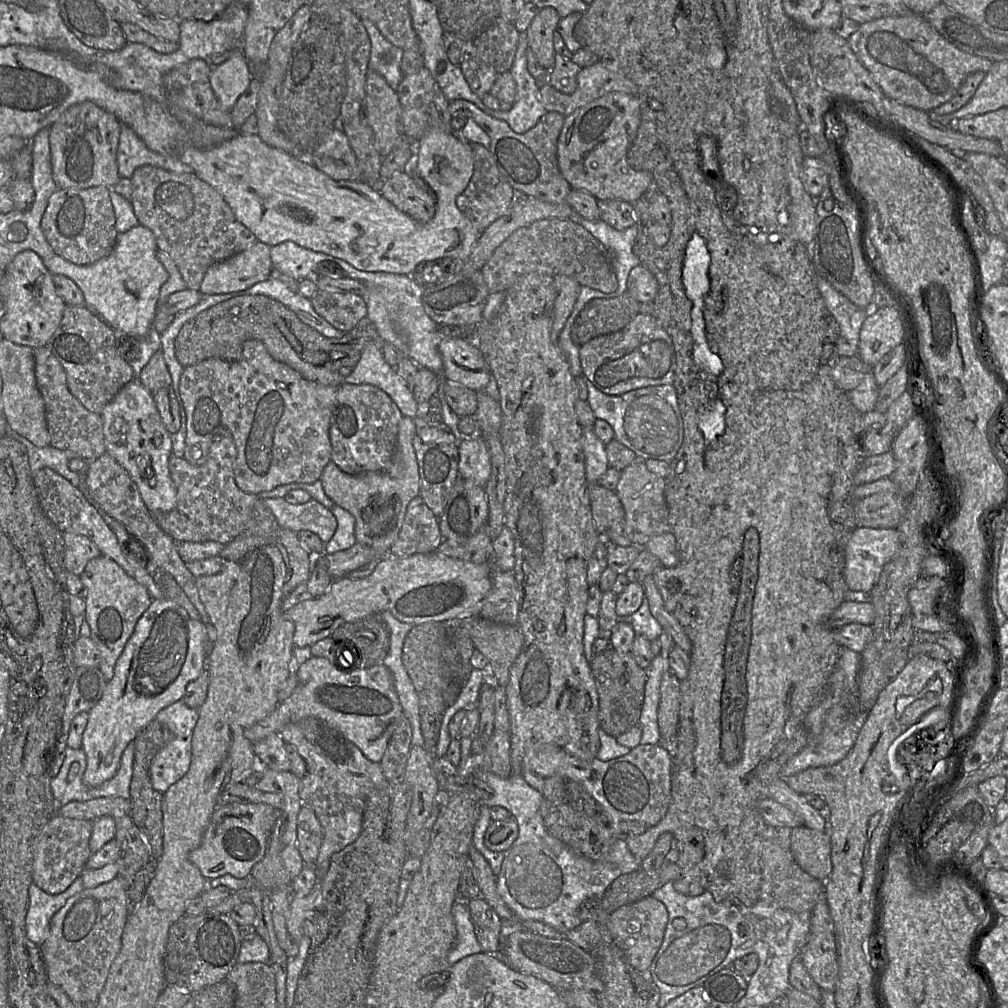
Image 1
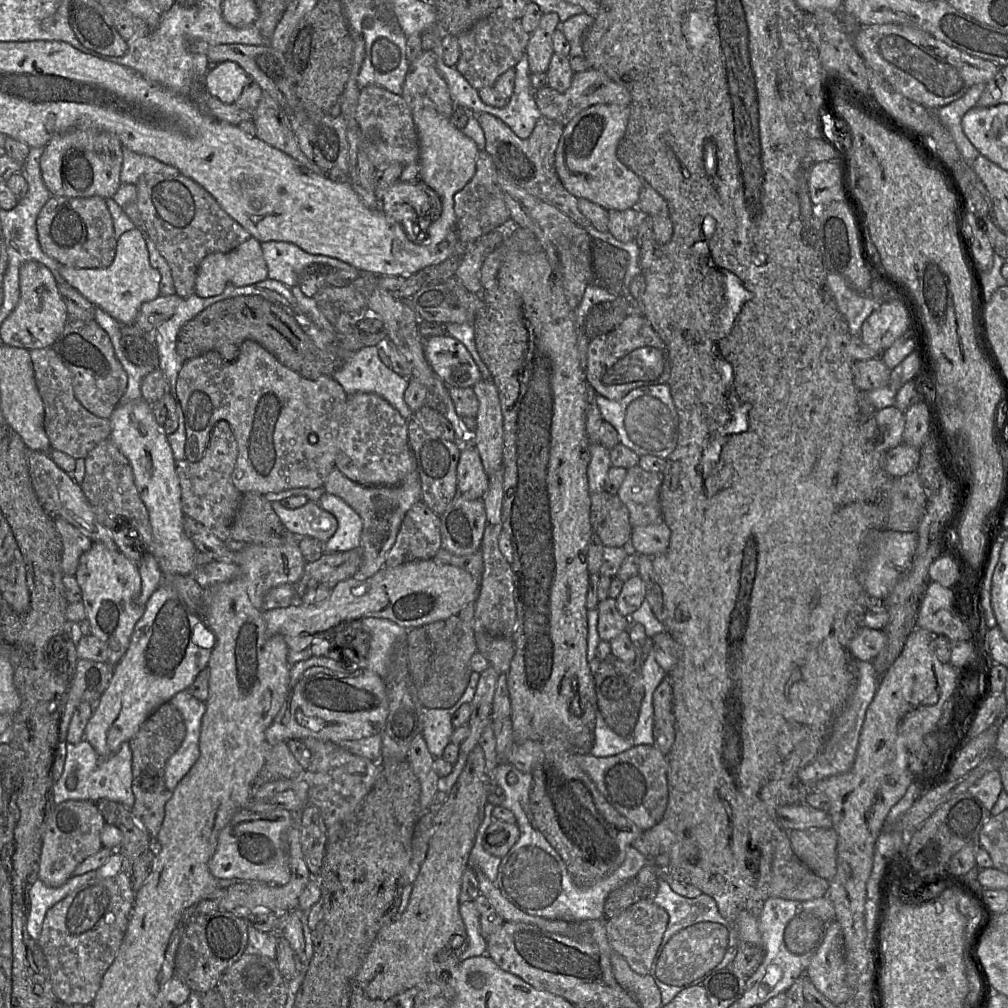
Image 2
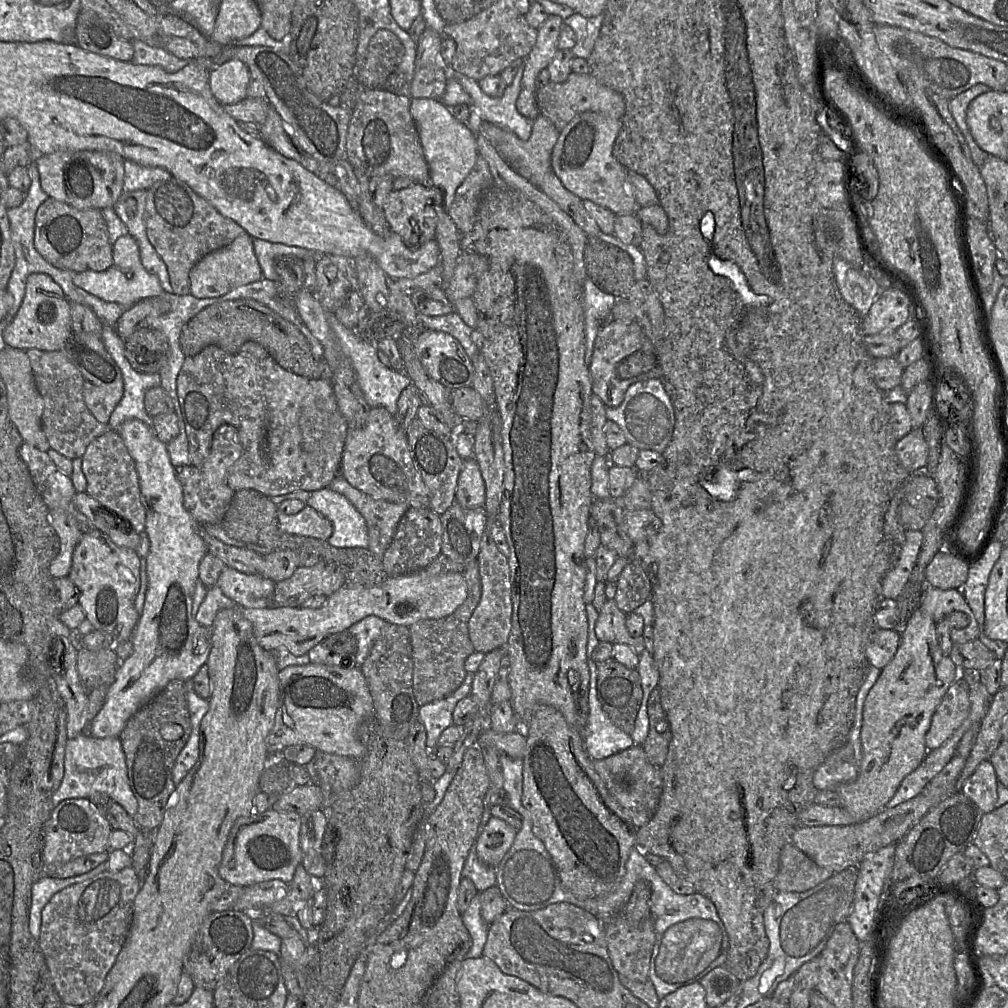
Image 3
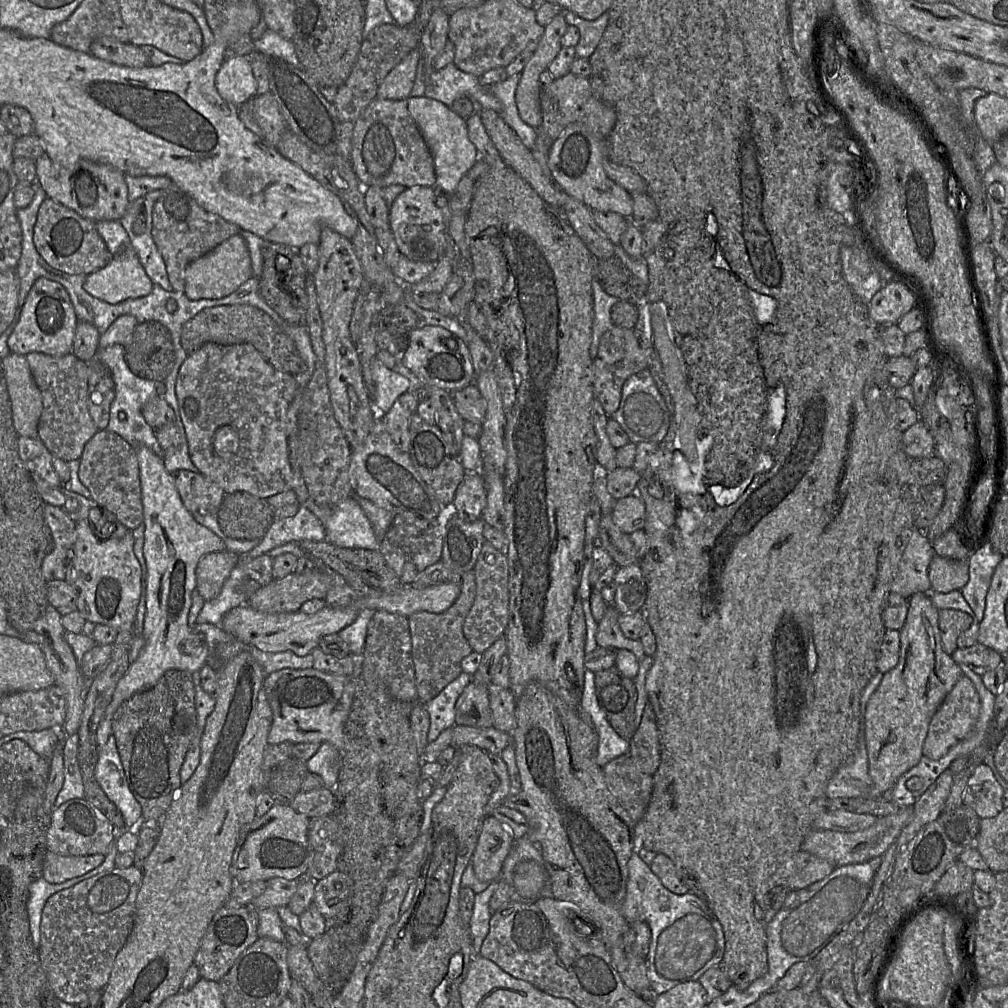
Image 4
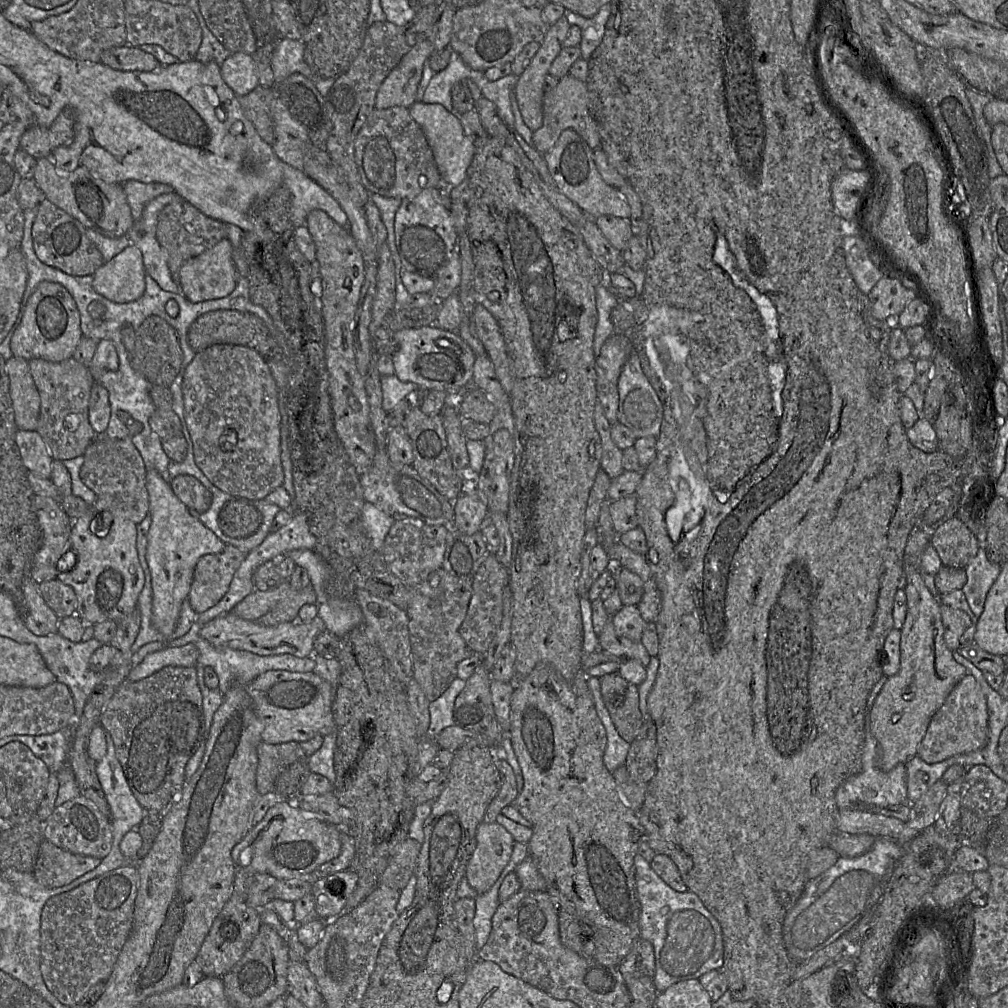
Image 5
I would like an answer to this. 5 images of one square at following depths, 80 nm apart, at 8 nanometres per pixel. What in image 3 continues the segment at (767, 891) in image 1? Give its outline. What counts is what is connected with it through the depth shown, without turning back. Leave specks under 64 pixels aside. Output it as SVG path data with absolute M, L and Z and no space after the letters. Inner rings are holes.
M788 843L781 851L775 887L778 892L804 892L833 874L833 871L817 865L795 845Z

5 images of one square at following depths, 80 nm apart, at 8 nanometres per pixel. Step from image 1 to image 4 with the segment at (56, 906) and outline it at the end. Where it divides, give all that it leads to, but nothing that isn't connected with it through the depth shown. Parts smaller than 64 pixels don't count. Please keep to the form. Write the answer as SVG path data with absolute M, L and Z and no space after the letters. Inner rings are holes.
M89 872L59 884L49 883L42 877L31 883L29 886L27 911L32 942L37 949L40 944L41 914L47 899L61 890L72 887L73 883L88 874Z

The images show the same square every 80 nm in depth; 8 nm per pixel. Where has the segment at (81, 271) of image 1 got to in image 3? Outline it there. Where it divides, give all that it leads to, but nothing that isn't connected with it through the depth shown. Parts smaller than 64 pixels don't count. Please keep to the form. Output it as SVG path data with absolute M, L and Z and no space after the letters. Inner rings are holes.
M129 234L120 237L114 243L112 267L106 271L74 273L73 282L79 288L103 301L121 304L127 308L148 298L160 298L163 292L157 276L150 274L143 267L138 244Z

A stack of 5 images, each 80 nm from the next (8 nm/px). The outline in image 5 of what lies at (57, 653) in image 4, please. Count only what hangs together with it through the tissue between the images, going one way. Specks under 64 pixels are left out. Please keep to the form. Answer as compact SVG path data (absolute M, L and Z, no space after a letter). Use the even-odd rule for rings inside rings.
M32 576L24 579L22 593L27 607L27 614L23 618L26 627L38 636L58 633L61 619L47 605L39 590L39 584Z

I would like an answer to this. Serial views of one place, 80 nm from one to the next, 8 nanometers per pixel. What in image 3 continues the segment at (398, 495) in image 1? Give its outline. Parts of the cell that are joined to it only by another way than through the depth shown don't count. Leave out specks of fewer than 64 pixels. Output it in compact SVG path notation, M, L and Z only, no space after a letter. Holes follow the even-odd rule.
M341 473L335 476L329 488L344 495L365 518L368 529L368 549L382 559L409 505L375 499L353 487Z

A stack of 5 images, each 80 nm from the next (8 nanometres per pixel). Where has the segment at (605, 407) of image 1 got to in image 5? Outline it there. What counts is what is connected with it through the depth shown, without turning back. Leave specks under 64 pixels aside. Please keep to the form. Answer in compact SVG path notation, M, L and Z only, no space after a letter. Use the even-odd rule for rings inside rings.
M633 353L624 365L618 380L618 389L618 422L629 428L637 439L647 436L657 438L663 420L663 406L656 391L644 374L637 354Z

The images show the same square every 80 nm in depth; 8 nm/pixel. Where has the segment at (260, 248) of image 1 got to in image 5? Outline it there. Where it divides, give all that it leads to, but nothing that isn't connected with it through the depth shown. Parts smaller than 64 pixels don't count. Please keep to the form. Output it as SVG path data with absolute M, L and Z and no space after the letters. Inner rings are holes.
M224 239L202 254L186 261L179 271L181 293L191 302L198 303L224 298L230 295L237 284L238 273L232 258L230 241Z

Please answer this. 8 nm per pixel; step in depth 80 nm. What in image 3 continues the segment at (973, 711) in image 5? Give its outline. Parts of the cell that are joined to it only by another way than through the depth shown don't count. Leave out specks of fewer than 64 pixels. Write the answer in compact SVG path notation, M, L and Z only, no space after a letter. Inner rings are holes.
M959 676L947 690L932 717L925 736L928 751L941 747L961 727L969 716L970 707L968 684Z

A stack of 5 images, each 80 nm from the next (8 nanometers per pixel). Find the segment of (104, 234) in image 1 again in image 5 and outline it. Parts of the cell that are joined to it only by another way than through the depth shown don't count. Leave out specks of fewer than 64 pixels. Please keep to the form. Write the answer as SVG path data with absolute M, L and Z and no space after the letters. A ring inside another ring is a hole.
M43 198L32 226L35 253L44 264L73 276L93 275L104 263L95 244L88 238L87 229L75 218Z

